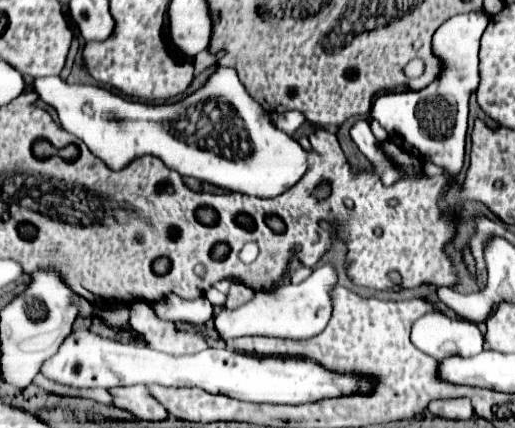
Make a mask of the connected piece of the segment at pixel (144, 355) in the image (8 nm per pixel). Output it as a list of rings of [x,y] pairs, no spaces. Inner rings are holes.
[[[89,329],[71,331],[59,351],[43,361],[41,371],[47,379],[59,385],[71,387],[125,387],[125,385],[163,385],[163,387],[199,387],[209,393],[227,395],[239,401],[253,403],[283,403],[303,405],[315,403],[327,397],[339,395],[371,395],[375,379],[371,375],[337,373],[329,369],[317,369],[319,363],[291,361],[291,357],[251,357],[227,349],[205,349],[195,355],[173,357],[147,349],[145,345],[121,343],[101,337]],[[323,383],[331,383],[331,391],[325,391]]]

